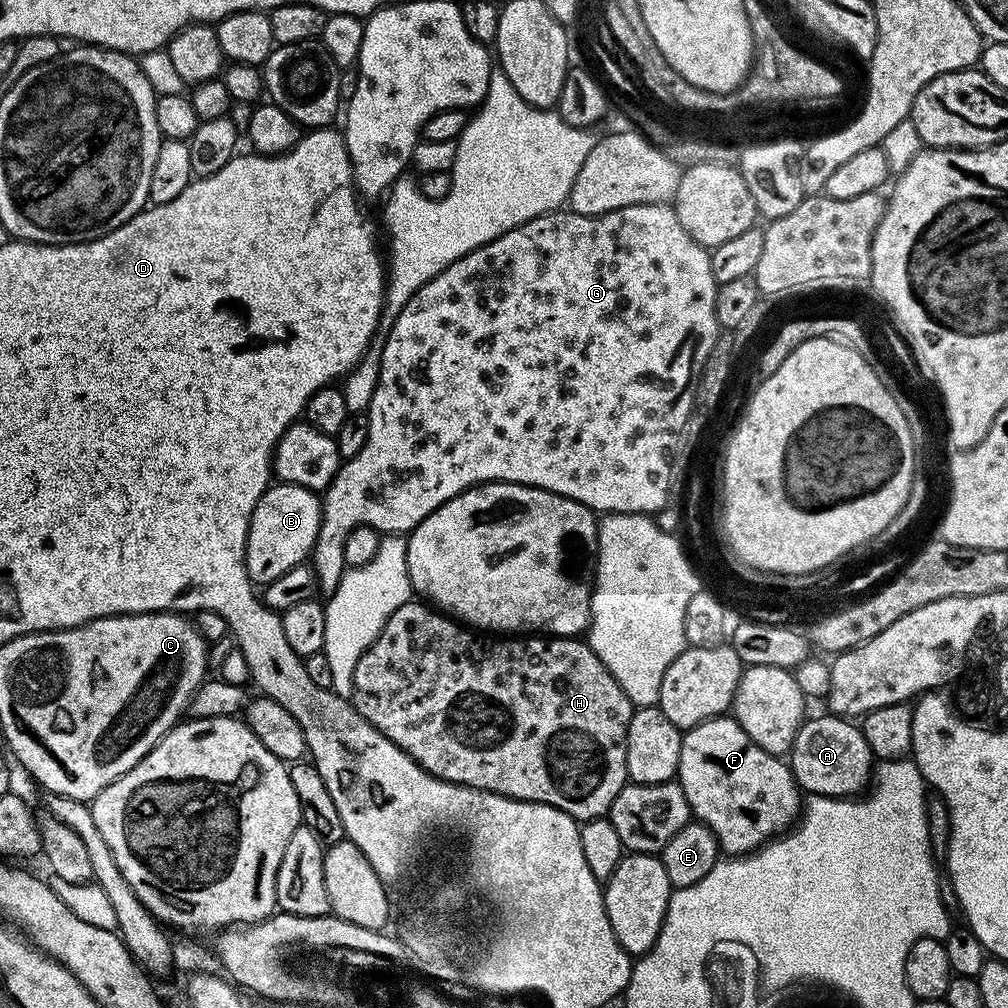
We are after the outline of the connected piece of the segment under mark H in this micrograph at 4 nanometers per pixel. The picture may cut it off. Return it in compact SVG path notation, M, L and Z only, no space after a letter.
M409 602L398 606L398 610L390 614L378 638L364 651L362 658L358 658L358 666L354 666L354 690L350 697L350 702L358 710L358 714L362 714L362 718L366 718L370 726L390 738L394 746L410 754L410 758L414 758L414 762L418 762L422 770L440 780L486 790L511 800L554 806L577 822L607 817L611 813L614 798L618 798L625 784L629 783L626 770L626 734L634 705L622 690L622 686L618 686L614 675L610 674L610 670L595 656L591 646L580 638L545 638L540 634L532 634L527 638L493 638L457 622L453 617L427 603L416 603L420 604Z

